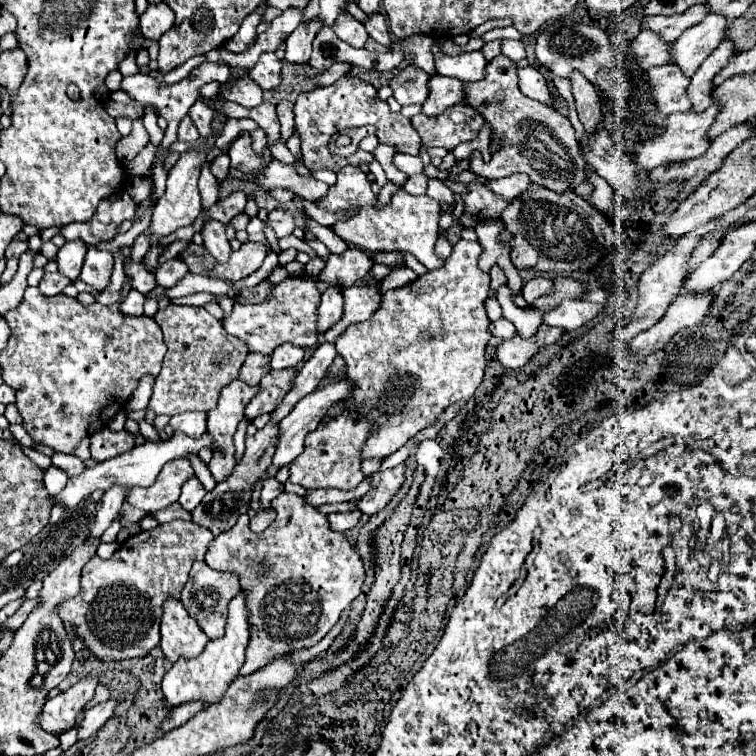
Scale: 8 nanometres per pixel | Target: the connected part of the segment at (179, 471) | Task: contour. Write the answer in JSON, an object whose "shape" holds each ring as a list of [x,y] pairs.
{"shape":[[[172,460],[166,464],[166,468],[162,468],[158,480],[150,488],[132,488],[128,502],[134,508],[146,510],[148,514],[164,510],[170,504],[178,502],[180,488],[190,476],[194,476],[194,468],[188,460]]]}

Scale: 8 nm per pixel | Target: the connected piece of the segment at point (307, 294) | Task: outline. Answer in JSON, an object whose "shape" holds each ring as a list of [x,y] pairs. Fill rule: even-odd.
{"shape":[[[292,276],[274,286],[270,300],[262,304],[234,304],[232,314],[222,318],[222,326],[228,334],[238,336],[250,346],[250,352],[272,354],[276,346],[290,342],[302,348],[310,348],[320,342],[320,334],[316,328],[316,314],[320,304],[320,290],[308,278]]]}

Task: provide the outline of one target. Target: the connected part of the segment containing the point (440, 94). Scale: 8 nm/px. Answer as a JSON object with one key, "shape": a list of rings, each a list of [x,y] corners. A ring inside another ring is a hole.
{"shape":[[[434,76],[430,78],[430,100],[426,100],[422,112],[428,116],[440,116],[446,108],[464,102],[466,90],[460,80],[448,76]]]}

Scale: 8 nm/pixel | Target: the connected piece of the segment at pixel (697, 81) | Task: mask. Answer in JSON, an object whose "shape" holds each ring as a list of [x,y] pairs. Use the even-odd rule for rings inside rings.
{"shape":[[[724,40],[698,68],[698,72],[692,76],[688,96],[696,106],[696,112],[704,112],[712,104],[712,92],[716,90],[714,76],[720,72],[720,68],[726,66],[726,62],[736,54],[736,44],[732,40]]]}

